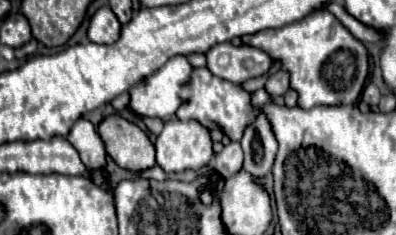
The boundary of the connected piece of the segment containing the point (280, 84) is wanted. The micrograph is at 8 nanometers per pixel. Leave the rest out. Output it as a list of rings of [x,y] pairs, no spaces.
[[[276,70],[274,74],[270,74],[268,76],[268,82],[266,82],[266,90],[268,90],[268,94],[272,96],[272,98],[276,98],[276,96],[282,96],[290,86],[290,72],[288,70]]]

